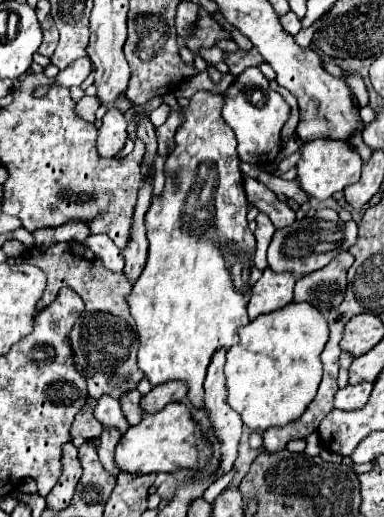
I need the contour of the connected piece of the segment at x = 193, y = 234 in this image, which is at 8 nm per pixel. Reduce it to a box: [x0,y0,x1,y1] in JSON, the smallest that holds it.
[128,91,262,407]

